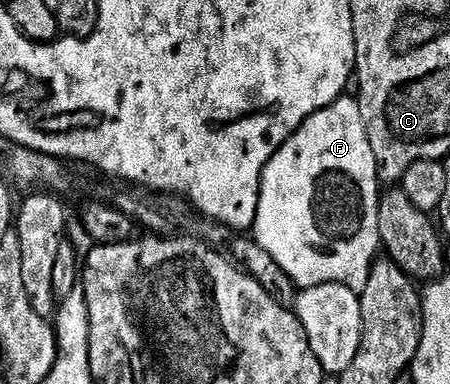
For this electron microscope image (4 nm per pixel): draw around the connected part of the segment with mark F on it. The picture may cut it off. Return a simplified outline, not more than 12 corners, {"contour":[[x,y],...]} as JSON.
{"contour":[[360,103],[260,178],[256,244],[297,288],[366,289],[380,174]]}

